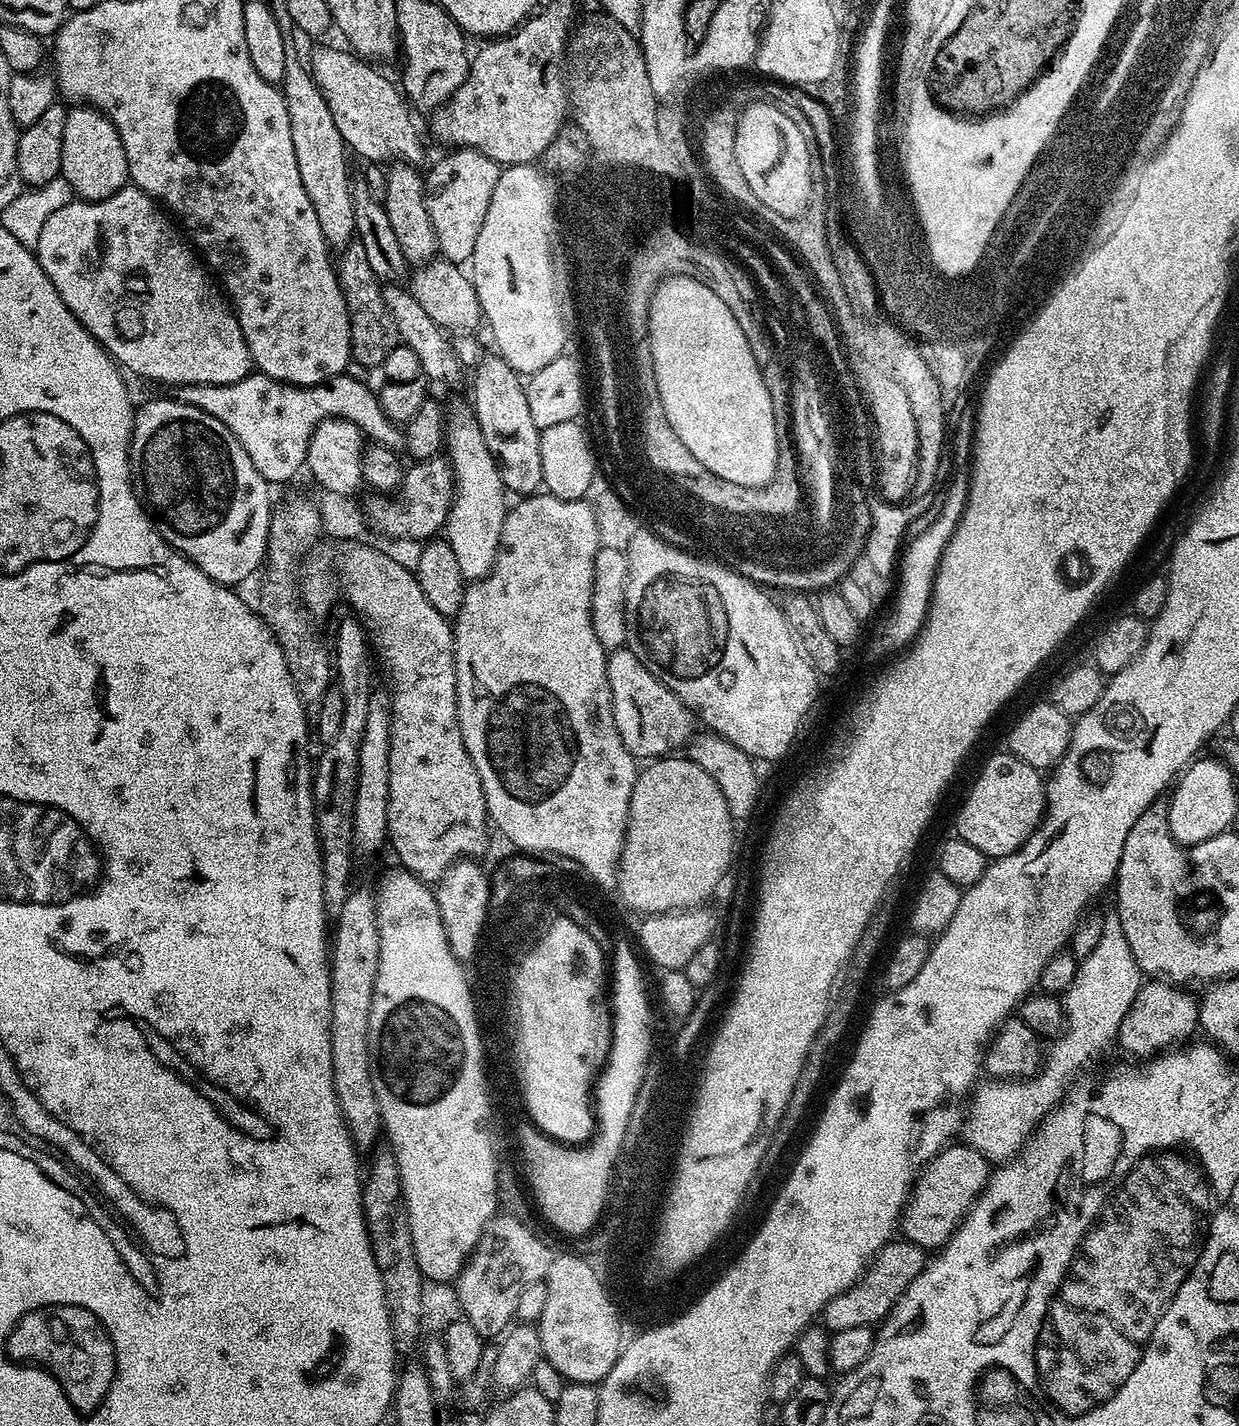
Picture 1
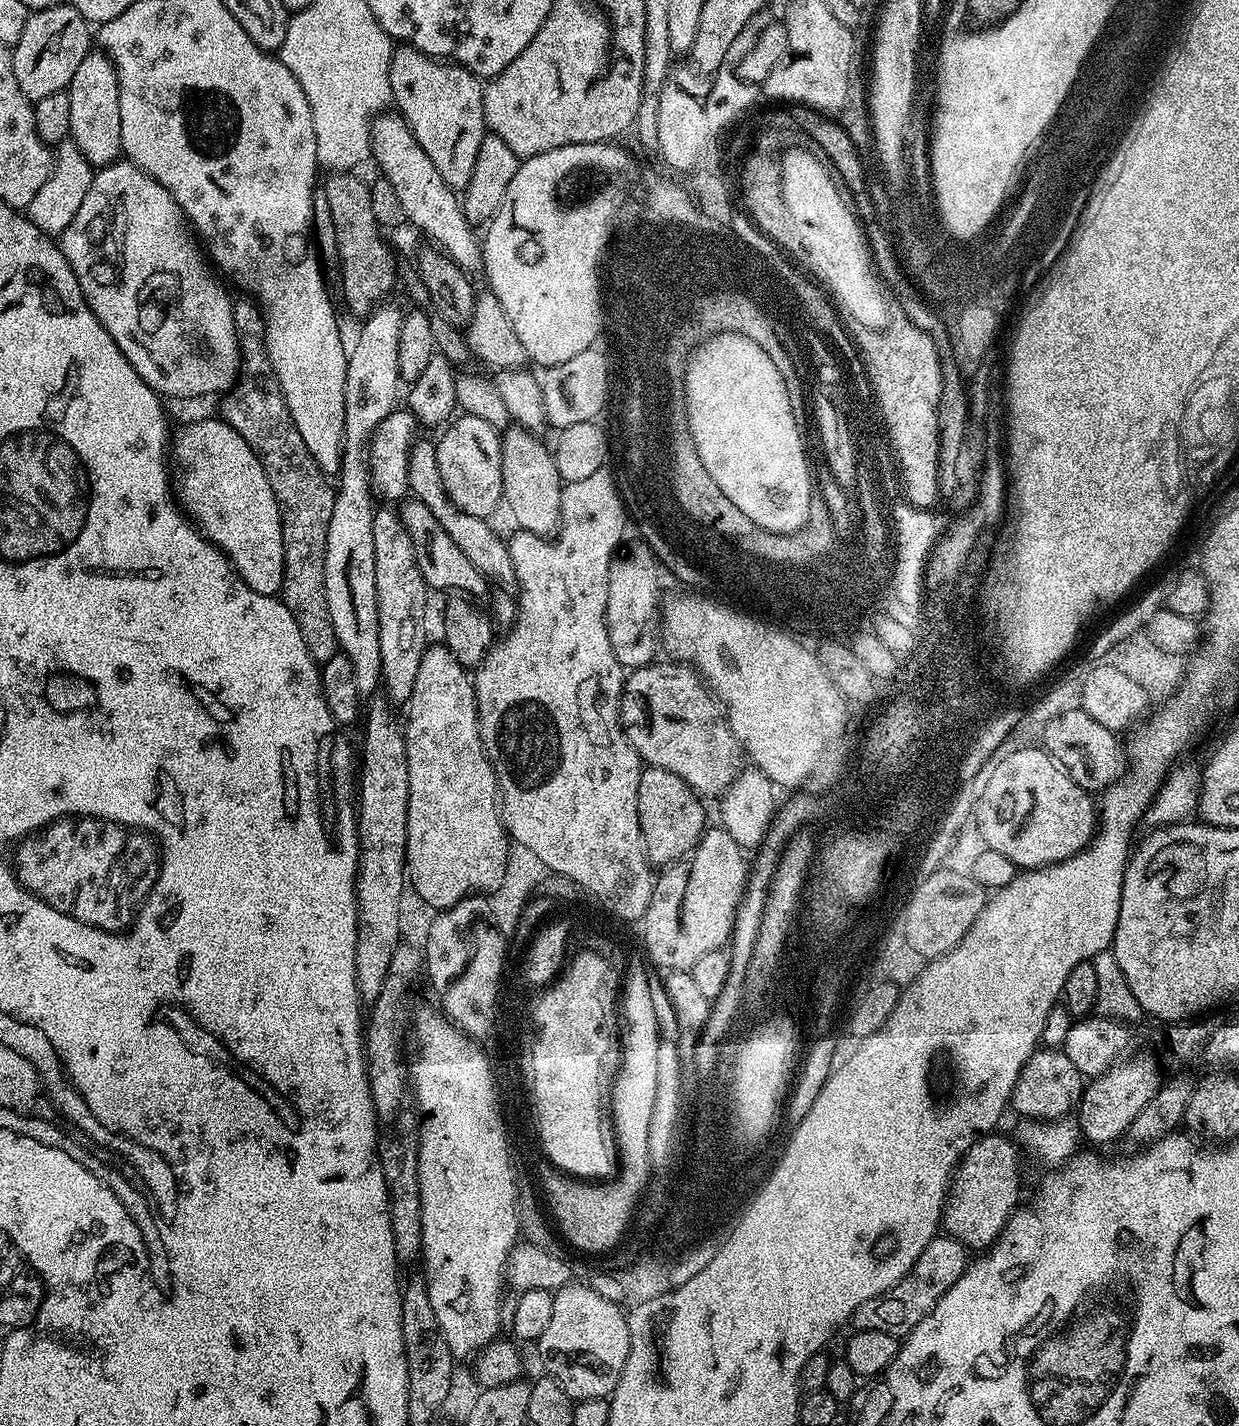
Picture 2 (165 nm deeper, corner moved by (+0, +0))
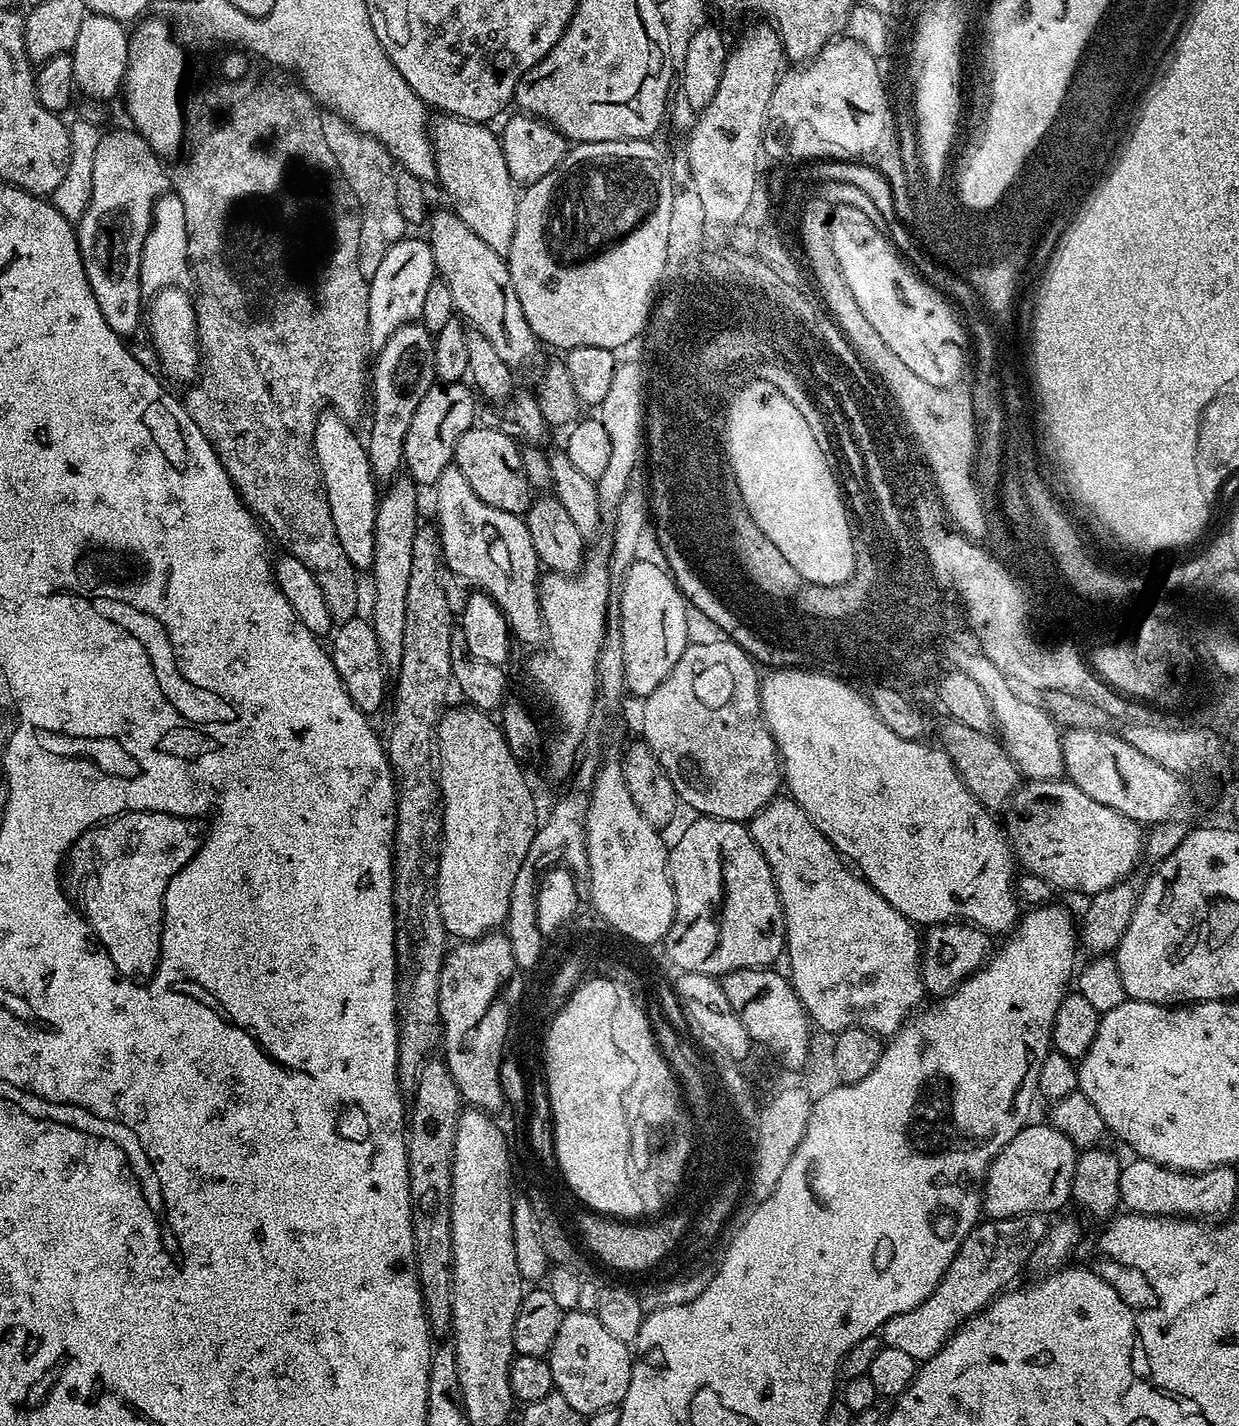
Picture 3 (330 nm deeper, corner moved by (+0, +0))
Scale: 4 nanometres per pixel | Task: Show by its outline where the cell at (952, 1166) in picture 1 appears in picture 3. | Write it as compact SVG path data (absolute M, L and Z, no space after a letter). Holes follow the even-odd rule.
M1047 1122L1029 1123L988 1165L982 1189L982 1212L989 1220L1056 1212L1072 1195L1078 1150Z

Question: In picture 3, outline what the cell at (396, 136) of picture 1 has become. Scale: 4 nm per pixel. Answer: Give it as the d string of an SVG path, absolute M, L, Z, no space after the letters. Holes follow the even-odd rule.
M447 211L431 213L432 229L426 233L427 241L432 245L439 279L444 280L450 286L450 292L454 294L456 312L468 322L470 320L477 331L490 338L490 342L502 357L502 362L506 362L513 370L519 370L535 354L538 341L534 330L530 330L530 322L526 322L526 314L522 314L522 302L518 302L518 290L514 290L508 261L501 253L490 250L490 246L470 226L466 226L466 222L462 222L462 218L456 215L455 211Z

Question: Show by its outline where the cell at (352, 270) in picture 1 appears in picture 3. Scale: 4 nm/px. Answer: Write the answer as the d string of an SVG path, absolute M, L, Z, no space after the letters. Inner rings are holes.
M335 114L321 115L320 121L322 122L322 134L326 134L326 142L346 178L350 190L354 190L356 206L360 209L360 269L364 276L370 278L374 274L374 270L378 270L382 258L386 258L386 252L390 250L390 246L394 246L406 236L406 232L404 232L406 223L401 212L401 199L396 189L398 172L394 167L392 155L373 136L367 136L365 132L360 132L345 122L341 116Z

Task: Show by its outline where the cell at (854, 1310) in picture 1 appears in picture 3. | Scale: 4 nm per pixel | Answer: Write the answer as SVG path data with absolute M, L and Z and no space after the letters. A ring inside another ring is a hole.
M1043 1215L1015 1216L1005 1220L989 1220L977 1223L972 1233L964 1239L958 1254L950 1262L946 1274L938 1282L934 1294L926 1298L914 1310L898 1314L884 1323L878 1335L883 1347L902 1350L917 1362L929 1360L950 1339L952 1333L964 1321L981 1312L1013 1283L1012 1279L1028 1267L1034 1246L1042 1242L1050 1224Z

